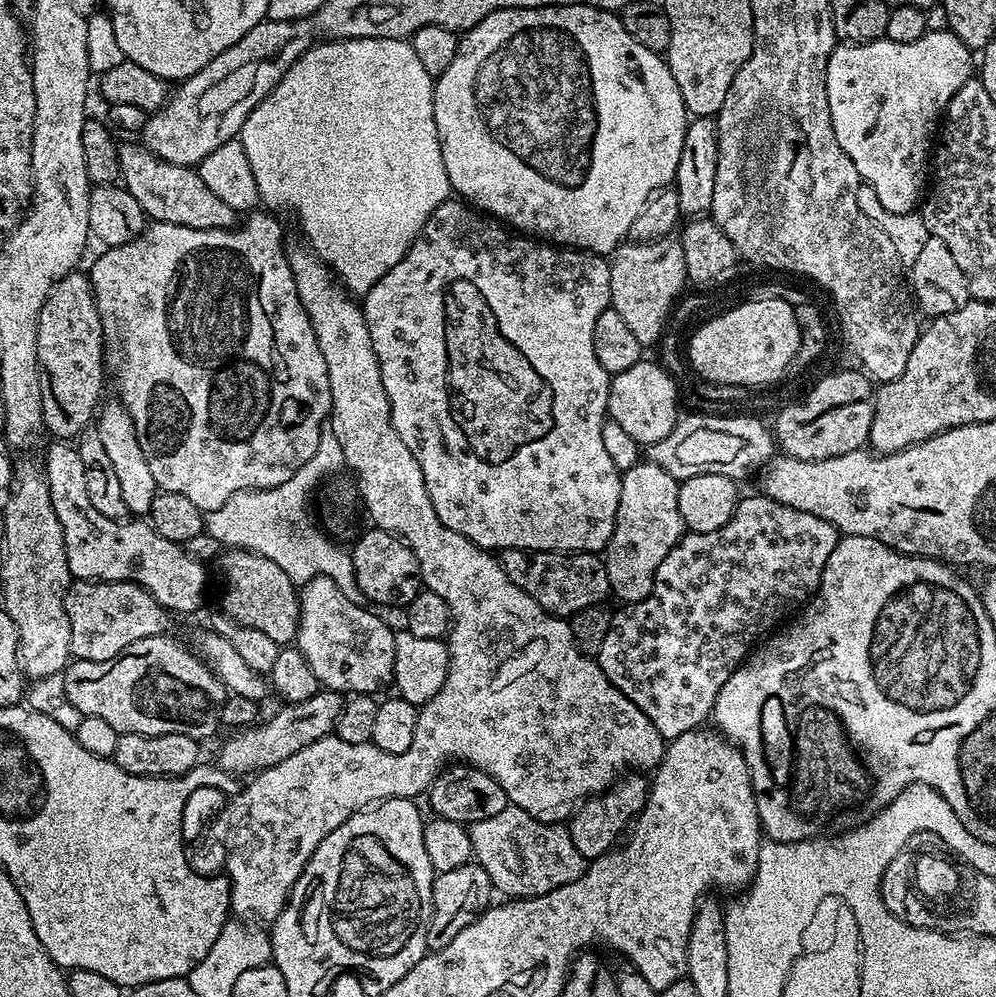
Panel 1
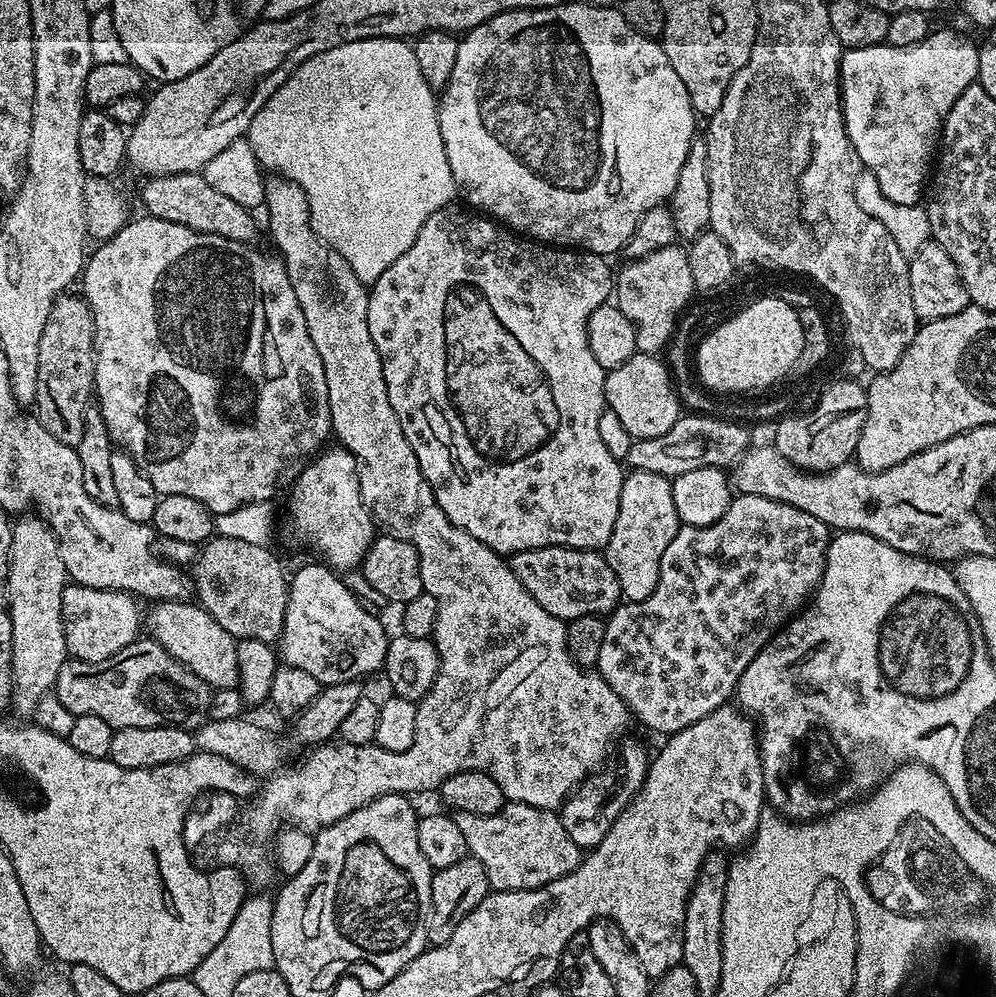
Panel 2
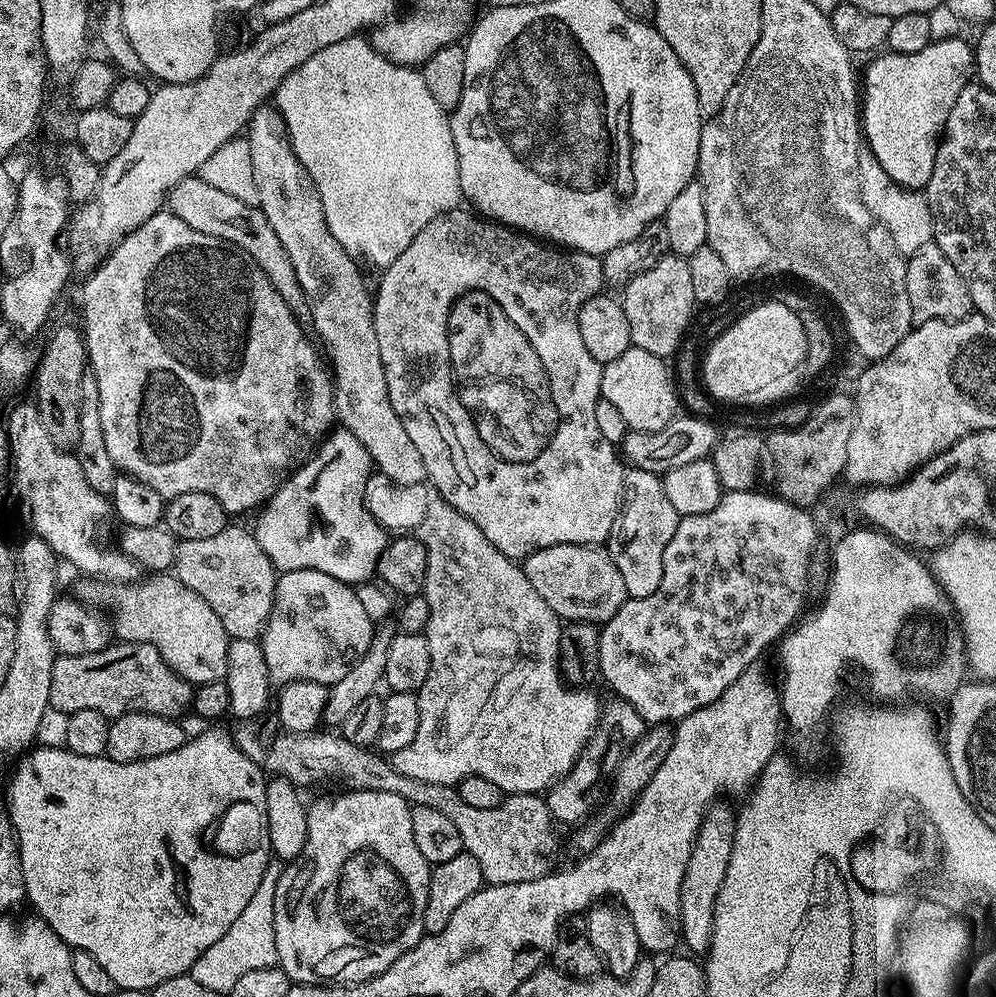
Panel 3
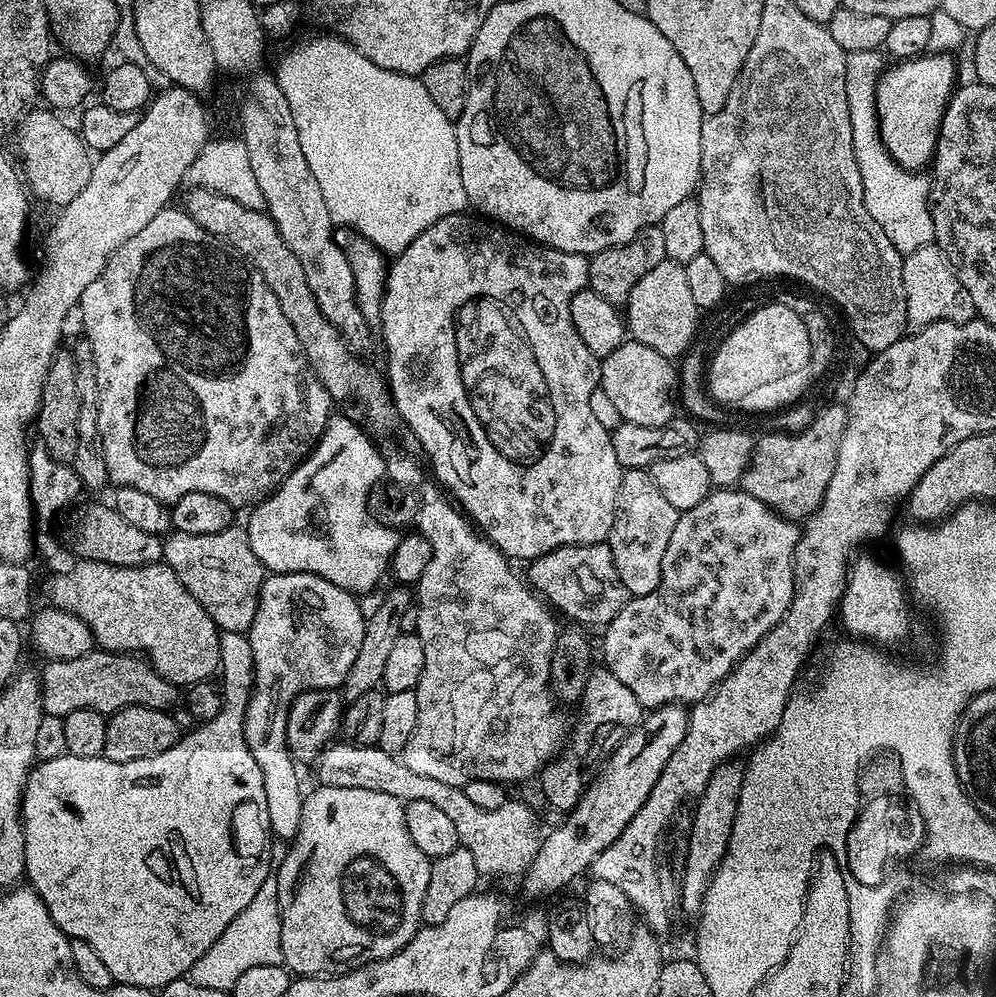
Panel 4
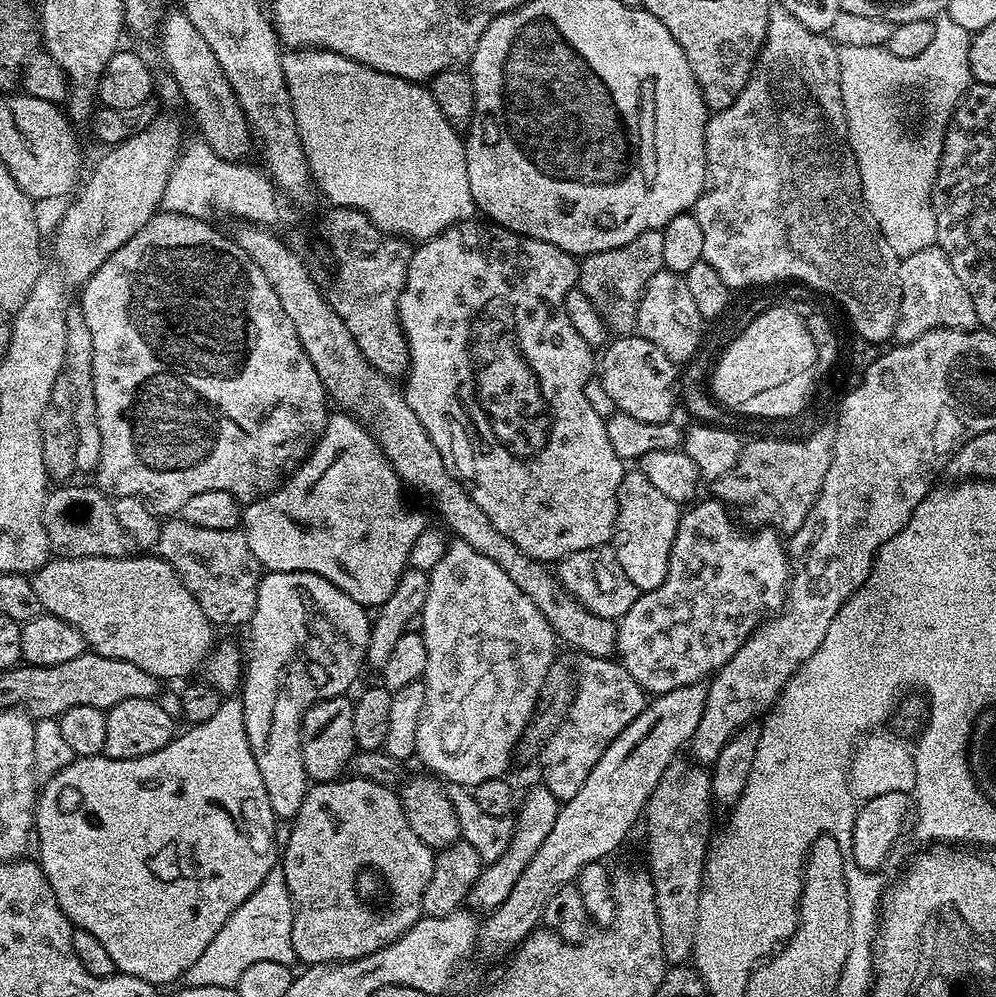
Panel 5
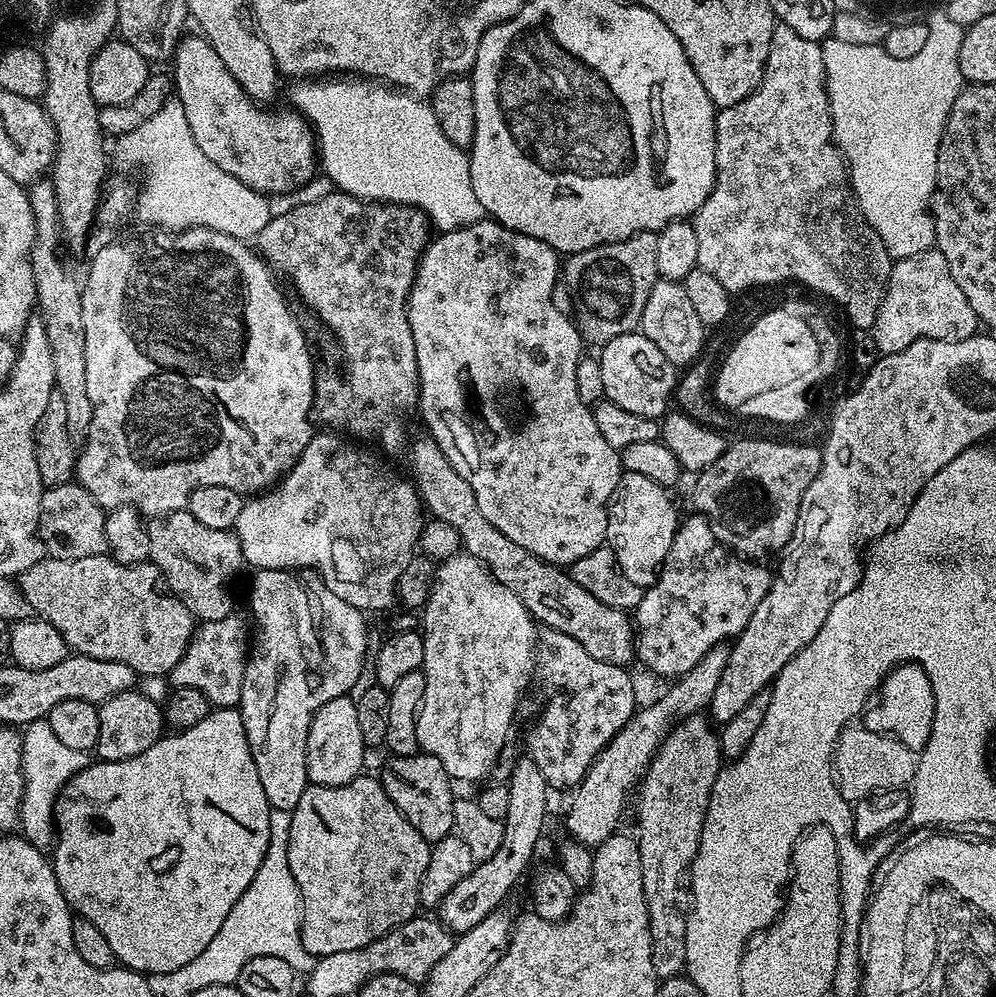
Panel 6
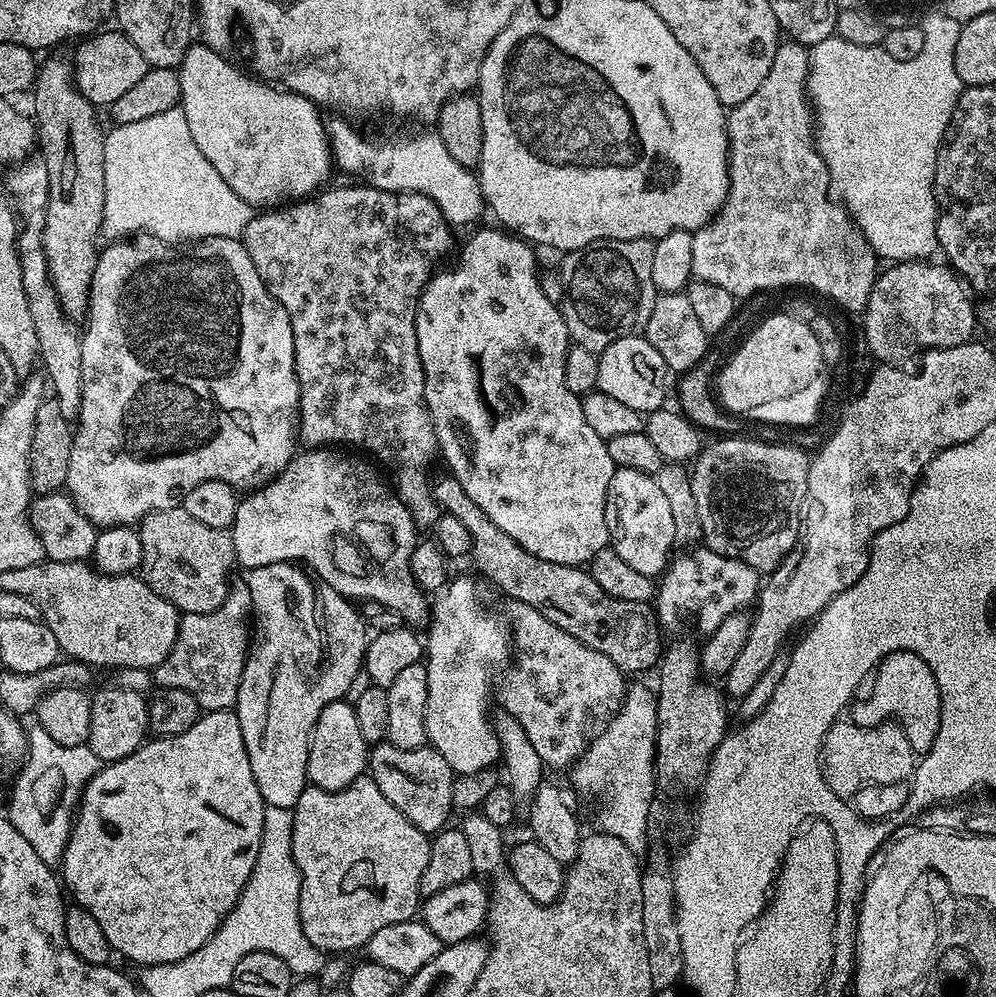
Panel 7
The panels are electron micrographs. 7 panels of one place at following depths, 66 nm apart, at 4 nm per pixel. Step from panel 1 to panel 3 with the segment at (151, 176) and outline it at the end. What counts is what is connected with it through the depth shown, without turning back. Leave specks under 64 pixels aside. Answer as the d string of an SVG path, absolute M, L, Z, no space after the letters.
M195 175L188 176L182 182L178 182L178 186L169 190L166 208L178 218L182 218L182 222L186 222L188 226L194 226L194 230L202 230L202 234L210 234L243 252L264 271L266 278L270 278L278 294L282 294L282 302L290 306L297 318L309 315L308 301L304 299L304 291L294 274L290 254L286 254L282 242L278 242L278 234L274 234L274 226L270 226L266 214L260 211L257 205L241 202L240 199L225 194L224 191L201 180L199 175Z

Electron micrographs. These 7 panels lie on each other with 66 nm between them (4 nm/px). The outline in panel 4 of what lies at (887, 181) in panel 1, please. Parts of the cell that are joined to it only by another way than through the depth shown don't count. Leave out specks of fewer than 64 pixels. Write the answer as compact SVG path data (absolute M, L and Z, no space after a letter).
M925 54L914 60L893 63L892 69L881 75L876 86L876 119L880 126L880 141L897 164L909 170L920 170L935 157L936 139L940 136L940 123L948 102L957 87L956 64L948 54Z

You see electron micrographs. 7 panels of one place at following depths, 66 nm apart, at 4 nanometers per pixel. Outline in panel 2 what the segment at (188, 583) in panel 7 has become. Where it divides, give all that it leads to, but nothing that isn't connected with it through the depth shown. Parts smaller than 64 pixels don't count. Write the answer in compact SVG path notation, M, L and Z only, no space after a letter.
M216 536L207 541L199 549L196 561L191 565L190 575L194 585L194 596L201 608L205 608L211 616L226 630L241 640L265 640L275 645L282 634L282 626L288 610L289 577L284 576L284 568L278 557L272 553L271 547L254 542L242 542L238 538Z

